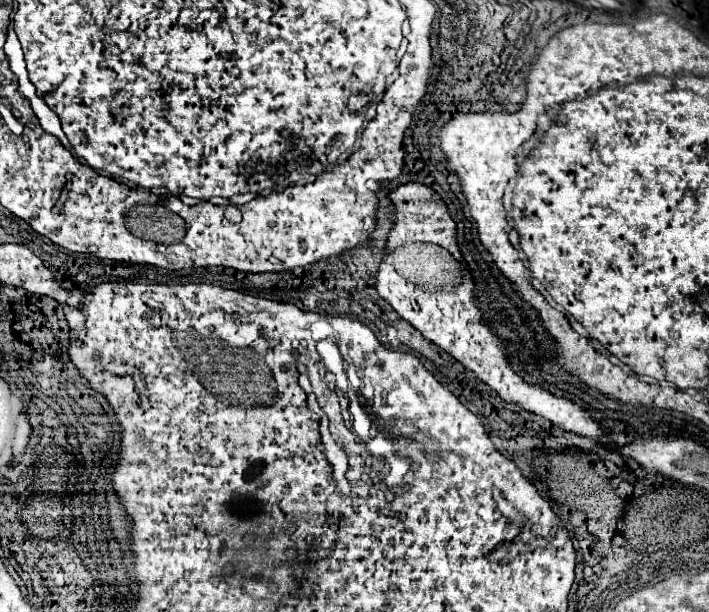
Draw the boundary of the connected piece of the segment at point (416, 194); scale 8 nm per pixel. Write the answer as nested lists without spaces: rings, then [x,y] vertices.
[[[407,182],[389,192],[389,200],[395,206],[391,220],[393,226],[387,234],[387,254],[375,274],[373,288],[391,304],[391,308],[417,328],[429,342],[459,360],[465,368],[475,372],[485,384],[489,384],[505,402],[517,404],[533,414],[551,420],[555,426],[573,434],[603,442],[605,430],[597,424],[589,412],[577,404],[557,398],[539,386],[525,384],[511,368],[505,356],[505,344],[485,326],[481,312],[473,300],[473,280],[469,270],[455,260],[459,254],[455,238],[455,222],[451,220],[445,202],[439,194],[419,182]]]

